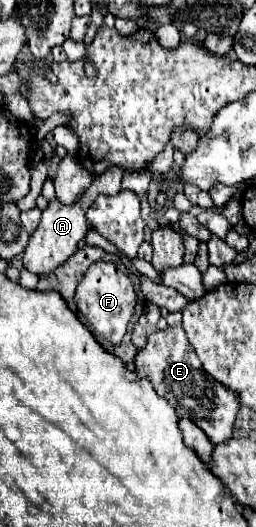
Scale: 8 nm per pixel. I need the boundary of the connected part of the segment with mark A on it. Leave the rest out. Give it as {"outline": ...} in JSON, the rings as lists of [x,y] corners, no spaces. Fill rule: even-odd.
{"outline":[[[118,168],[106,170],[104,174],[98,176],[98,180],[92,182],[92,186],[86,190],[81,198],[74,204],[68,205],[60,202],[58,198],[48,202],[48,208],[42,212],[42,220],[38,224],[38,228],[34,230],[34,234],[28,240],[28,246],[24,250],[24,266],[34,272],[34,274],[48,274],[52,272],[56,266],[64,264],[76,250],[76,244],[84,238],[84,234],[88,232],[88,220],[84,216],[90,204],[96,200],[98,194],[118,194],[122,188],[122,176],[124,172]]]}

